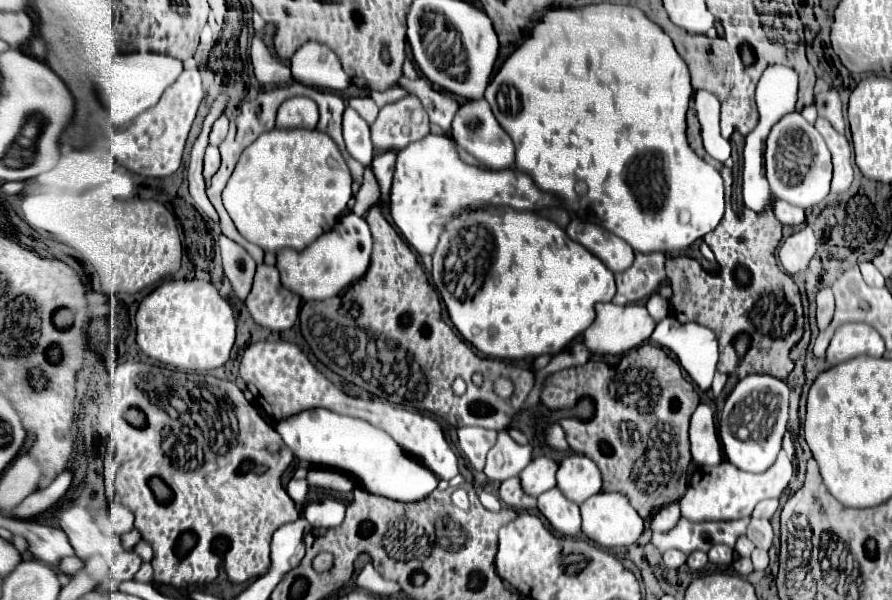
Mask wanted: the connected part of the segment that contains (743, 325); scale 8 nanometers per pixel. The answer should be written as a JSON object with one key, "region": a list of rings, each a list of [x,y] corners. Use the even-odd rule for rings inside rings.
{"region":[[[693,109],[687,113],[687,141],[691,149],[711,163],[725,181],[725,213],[721,225],[703,238],[703,241],[715,253],[719,271],[707,273],[701,271],[681,271],[681,261],[673,257],[667,259],[667,273],[673,287],[673,309],[675,313],[685,315],[687,321],[695,321],[699,325],[707,325],[715,331],[719,339],[719,365],[717,371],[725,375],[737,375],[739,379],[751,375],[751,373],[769,373],[779,379],[787,379],[787,375],[793,371],[793,361],[789,359],[791,349],[801,341],[803,335],[803,307],[801,307],[801,295],[795,281],[783,273],[777,267],[775,249],[781,241],[781,223],[771,215],[757,215],[745,209],[740,217],[732,208],[731,193],[733,177],[731,169],[723,163],[711,159],[701,143],[701,127],[693,113]],[[743,267],[749,273],[749,283],[739,283],[735,277],[735,271]],[[747,333],[751,337],[751,345],[745,353],[745,357],[737,357],[735,353],[735,337]]]}

